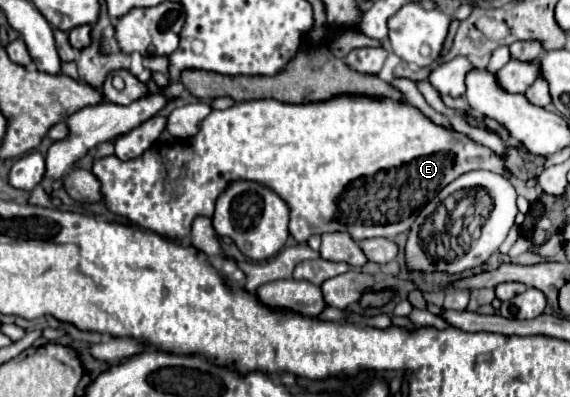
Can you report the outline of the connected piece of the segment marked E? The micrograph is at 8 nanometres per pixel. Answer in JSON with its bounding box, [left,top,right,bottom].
[92,95,506,243]

